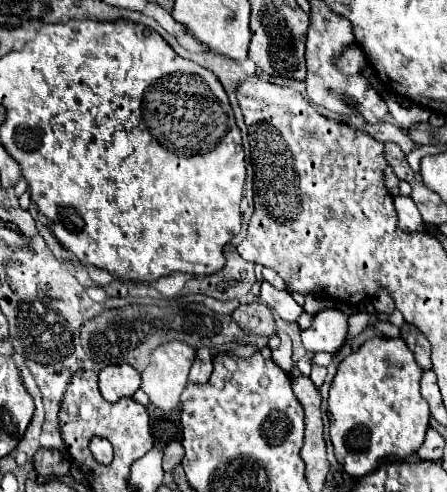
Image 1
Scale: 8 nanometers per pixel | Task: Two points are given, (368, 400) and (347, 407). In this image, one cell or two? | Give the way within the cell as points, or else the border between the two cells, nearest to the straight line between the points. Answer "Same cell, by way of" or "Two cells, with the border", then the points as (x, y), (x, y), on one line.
Same cell, by way of (357, 409)

